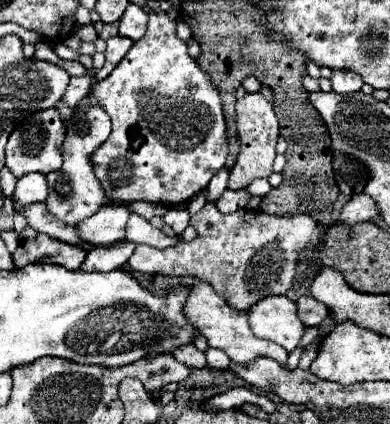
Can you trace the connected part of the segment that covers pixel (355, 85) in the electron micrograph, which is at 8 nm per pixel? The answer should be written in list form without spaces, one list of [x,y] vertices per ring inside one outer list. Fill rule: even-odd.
[[[332,71],[332,87],[334,93],[354,93],[360,91],[364,81],[360,75],[352,75],[352,71]]]

